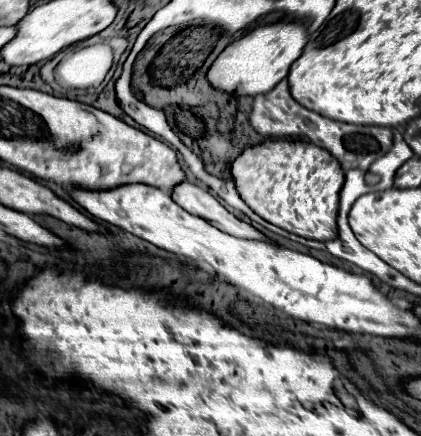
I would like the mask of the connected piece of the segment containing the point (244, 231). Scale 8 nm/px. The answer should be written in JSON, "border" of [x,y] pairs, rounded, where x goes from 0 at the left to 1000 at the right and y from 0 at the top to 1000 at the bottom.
{"border":[[[451,417],[423,422],[409,440],[409,454],[442,486],[485,500],[489,509],[499,509],[504,518],[513,518],[527,532],[542,532],[542,537],[551,537],[561,546],[580,546],[580,550],[618,550],[618,555],[651,560],[651,550],[627,541],[599,514],[546,491],[499,440],[489,440],[485,431],[466,427],[466,422],[451,422]]]}

